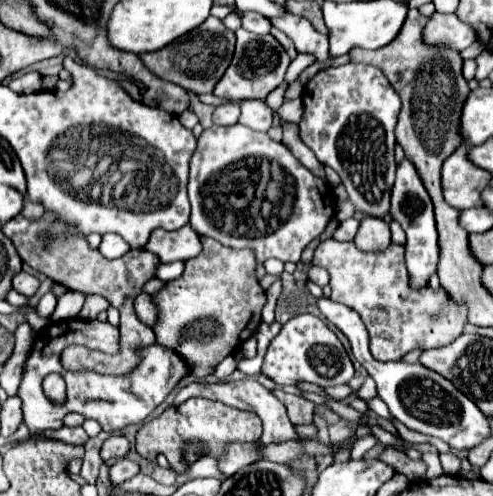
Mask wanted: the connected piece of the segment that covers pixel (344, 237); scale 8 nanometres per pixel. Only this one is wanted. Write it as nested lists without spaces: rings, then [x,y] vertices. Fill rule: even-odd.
[[[355,218],[343,221],[333,234],[333,238],[338,241],[353,241],[357,233],[360,222]]]

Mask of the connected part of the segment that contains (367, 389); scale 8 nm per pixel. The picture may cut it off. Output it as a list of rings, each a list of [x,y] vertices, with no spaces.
[[[367,376],[365,378],[365,382],[363,382],[363,386],[359,388],[359,398],[363,398],[363,400],[369,400],[369,398],[373,398],[373,396],[377,396],[377,390],[375,390],[375,382],[373,382],[373,378],[371,376]]]

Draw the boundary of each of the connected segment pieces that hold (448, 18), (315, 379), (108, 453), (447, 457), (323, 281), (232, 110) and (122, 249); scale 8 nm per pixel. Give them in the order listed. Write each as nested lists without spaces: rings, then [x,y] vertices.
[[[435,12],[423,31],[423,42],[435,48],[454,48],[462,51],[477,40],[475,32],[455,14]]]
[[[299,314],[291,318],[281,328],[281,332],[271,340],[261,372],[271,380],[275,380],[279,386],[285,384],[293,386],[295,380],[305,380],[329,388],[329,386],[347,384],[353,378],[355,368],[339,338],[331,332],[331,328],[321,318],[313,314]]]
[[[117,434],[117,436],[111,436],[109,440],[105,440],[103,448],[101,448],[101,456],[103,460],[111,460],[111,458],[125,458],[127,456],[127,450],[129,448],[129,442],[125,436]]]
[[[439,454],[440,462],[444,471],[444,474],[454,475],[460,470],[460,459],[455,456],[455,454]]]
[[[311,266],[311,270],[309,270],[309,280],[323,288],[323,286],[329,284],[329,274],[327,274],[327,270],[321,268],[321,266]]]
[[[223,104],[217,106],[213,112],[213,124],[217,126],[233,126],[239,120],[239,106],[237,104]]]
[[[103,234],[103,240],[101,240],[101,246],[99,246],[99,252],[107,258],[119,258],[119,256],[125,256],[129,252],[129,244],[125,240],[121,240],[121,236],[117,234]]]

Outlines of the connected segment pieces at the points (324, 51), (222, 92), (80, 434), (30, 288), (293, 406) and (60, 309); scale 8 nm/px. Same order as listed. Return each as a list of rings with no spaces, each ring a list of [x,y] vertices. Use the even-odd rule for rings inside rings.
[[[285,14],[283,18],[271,20],[279,30],[283,30],[295,44],[299,54],[313,54],[319,62],[329,58],[329,40],[325,34],[319,34],[309,20],[293,14]]]
[[[239,28],[235,34],[237,34],[235,56],[227,72],[223,74],[223,78],[217,82],[213,94],[219,98],[227,98],[227,100],[239,100],[239,98],[261,98],[263,100],[271,90],[275,90],[285,80],[285,72],[291,60],[285,48],[271,34],[261,36],[261,34],[247,32],[243,28]]]
[[[77,426],[77,428],[61,428],[57,432],[45,432],[45,438],[55,438],[55,440],[61,440],[61,442],[67,442],[67,444],[85,444],[87,442],[87,432]]]
[[[19,272],[17,276],[13,276],[13,288],[25,296],[33,296],[39,288],[39,280],[27,272]]]
[[[273,390],[273,394],[285,404],[289,420],[293,424],[313,424],[313,412],[315,404],[311,400],[305,400],[295,394],[285,394],[283,390]]]
[[[67,290],[59,300],[57,306],[53,310],[53,314],[49,316],[51,322],[59,322],[59,320],[69,320],[69,318],[77,318],[77,314],[81,312],[85,302],[85,296],[81,292],[73,292]]]

